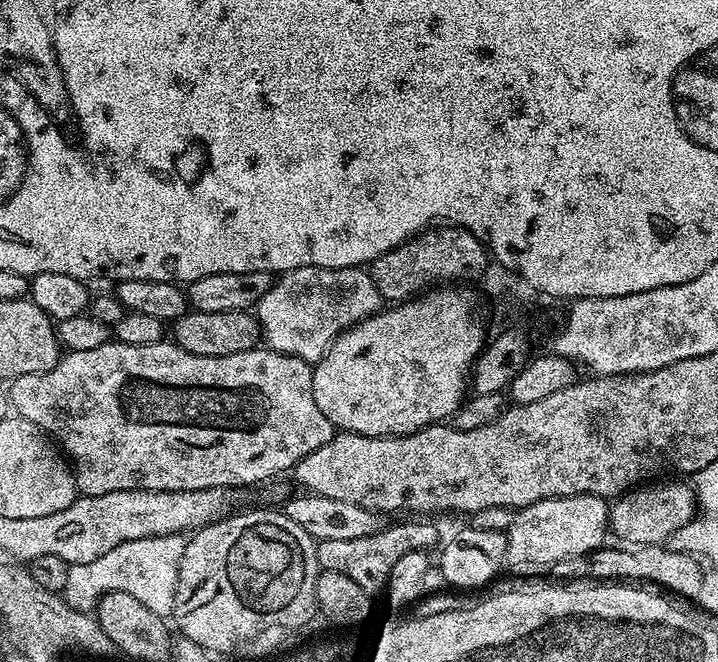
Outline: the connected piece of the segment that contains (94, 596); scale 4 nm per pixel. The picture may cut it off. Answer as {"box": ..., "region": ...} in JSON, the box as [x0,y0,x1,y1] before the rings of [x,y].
{"box":[63,534,185,617],"region":[[[180,534],[134,538],[134,542],[122,542],[122,546],[114,546],[114,550],[102,554],[102,558],[94,558],[94,562],[69,564],[63,598],[74,606],[74,610],[92,612],[107,592],[134,594],[134,598],[138,598],[138,602],[155,616],[171,617],[176,601],[178,566],[182,562],[185,543],[185,537]]]}

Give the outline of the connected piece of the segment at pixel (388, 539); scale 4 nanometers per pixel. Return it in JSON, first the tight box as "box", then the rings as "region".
{"box":[315,524,436,593],"region":[[[396,524],[393,528],[385,527],[379,532],[364,538],[334,538],[322,540],[315,545],[316,560],[323,571],[336,571],[348,575],[351,580],[358,582],[364,592],[371,593],[372,583],[383,585],[398,558],[402,554],[427,549],[436,528],[432,524]]]}

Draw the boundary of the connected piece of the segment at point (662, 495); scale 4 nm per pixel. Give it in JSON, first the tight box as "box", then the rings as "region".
{"box":[608,478,698,546],"region":[[[672,478],[669,484],[648,482],[615,497],[608,510],[608,527],[617,541],[628,546],[663,545],[682,526],[686,526],[698,511],[696,489],[691,483],[679,484],[679,479]]]}

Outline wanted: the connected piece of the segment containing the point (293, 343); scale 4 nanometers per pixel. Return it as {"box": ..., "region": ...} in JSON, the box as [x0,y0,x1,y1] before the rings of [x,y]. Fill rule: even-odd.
{"box":[254,266,382,365],"region":[[[302,266],[283,273],[273,279],[270,290],[262,294],[254,309],[256,321],[260,323],[260,334],[263,343],[274,352],[290,354],[315,365],[316,361],[328,353],[328,346],[341,336],[347,328],[352,328],[368,316],[381,311],[382,301],[378,294],[378,286],[374,286],[371,271],[358,268],[315,268]]]}

